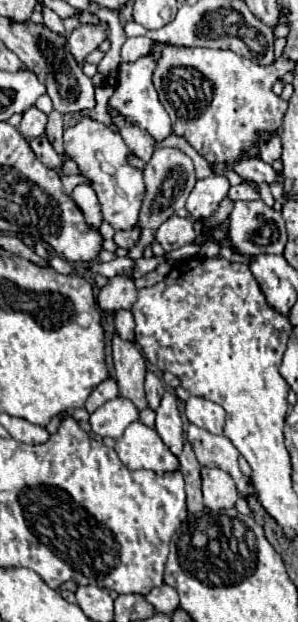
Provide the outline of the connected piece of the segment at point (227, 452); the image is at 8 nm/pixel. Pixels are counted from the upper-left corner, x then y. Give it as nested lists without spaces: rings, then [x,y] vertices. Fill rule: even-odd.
[[[189,425],[187,441],[193,445],[197,461],[201,465],[219,467],[219,469],[231,473],[241,496],[245,497],[245,495],[255,493],[254,487],[239,469],[239,463],[237,463],[239,451],[233,447],[233,443],[225,435],[213,435],[207,429]]]

